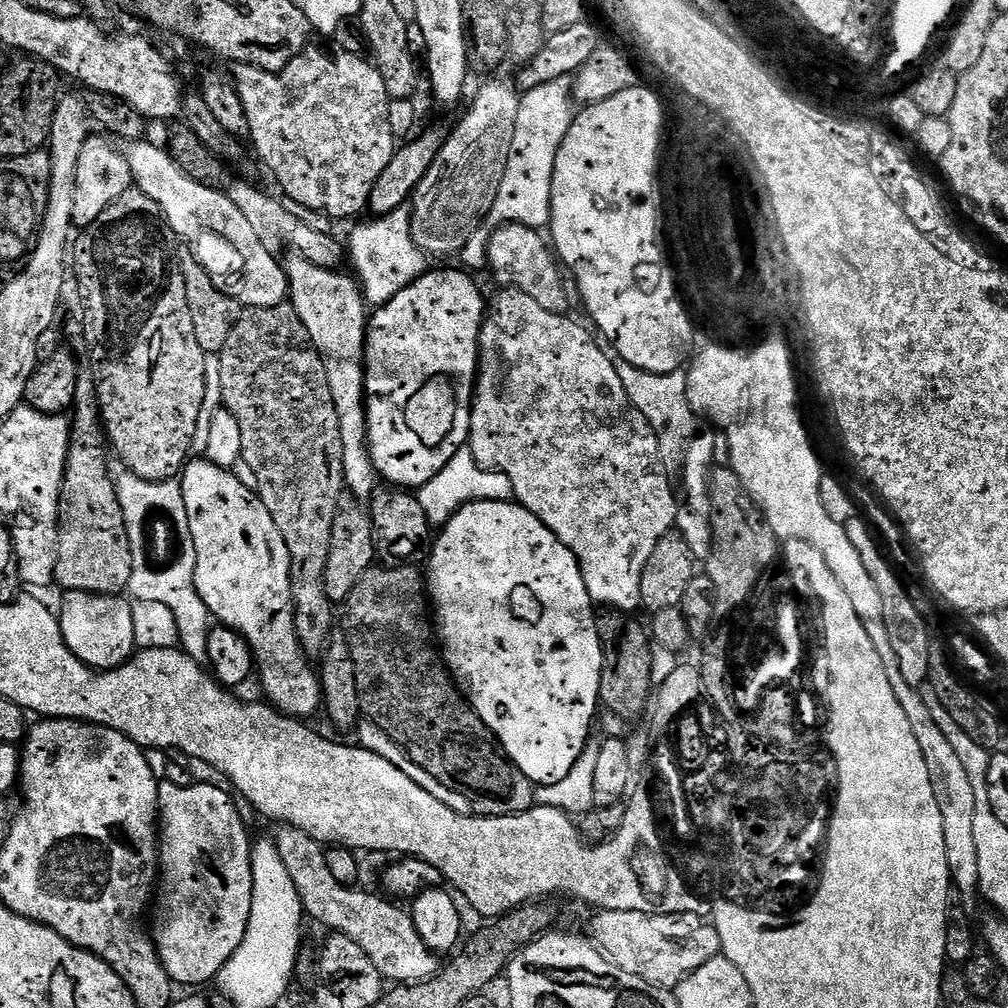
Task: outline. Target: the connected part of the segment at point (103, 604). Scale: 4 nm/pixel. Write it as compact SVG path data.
M64 592L58 619L66 646L93 670L111 670L127 664L137 651L132 606L123 595L99 596L93 592Z

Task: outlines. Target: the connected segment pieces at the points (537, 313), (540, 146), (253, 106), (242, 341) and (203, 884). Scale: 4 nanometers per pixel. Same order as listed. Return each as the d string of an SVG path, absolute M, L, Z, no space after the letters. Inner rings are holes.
M517 288L500 290L496 301L487 305L484 325L480 331L480 371L476 374L476 395L472 397L467 447L471 448L478 466L488 472L506 474L506 478L510 478L515 503L530 510L530 514L537 516L576 555L584 575L586 590L593 602L597 605L608 604L604 606L617 612L632 614L635 613L635 608L641 607L642 570L646 570L646 562L650 562L654 546L658 546L658 542L662 542L662 538L675 529L678 492L664 469L658 438L650 422L646 422L642 413L632 407L626 394L626 386L622 386L622 378L618 378L613 357L600 349L601 341L591 331L588 333L582 325L575 324L574 321L567 320L568 318L559 312L542 310L542 306L538 306L538 302L530 298L530 294L519 292Z
M565 78L546 82L524 92L520 98L520 115L526 120L528 116L528 144L524 138L520 138L512 149L498 198L492 207L491 219L501 220L499 223L504 226L521 224L527 228L544 230L549 227L552 218L554 158L558 158L562 138L566 138L574 115L573 81Z
M309 46L298 58L294 58L294 62L290 62L290 66L286 66L281 72L267 72L249 64L236 64L234 70L236 70L234 83L242 98L246 118L250 122L250 144L253 144L251 147L254 149L259 163L267 171L268 168L272 171L272 176L280 183L281 190L294 203L301 204L302 207L309 208L312 212L333 216L336 220L348 220L351 216L358 215L360 211L363 213L368 207L368 199L374 190L374 182L378 182L382 170L386 170L386 166L390 166L390 158L398 147L398 141L391 133L390 128L390 93L386 90L386 82L382 82L382 74L377 70L375 63L369 62L363 56L352 56L349 52L340 52L336 54L336 57L327 56L326 53L319 52L315 46Z
M285 302L274 306L273 308L250 308L241 311L240 320L234 326L234 330L230 334L230 338L226 338L226 346L223 352L219 353L221 362L221 374L222 374L222 400L223 407L230 414L234 414L234 418L238 418L238 426L242 429L242 454L240 455L241 461L244 461L247 466L250 466L251 470L254 470L255 477L258 478L258 488L255 490L257 496L260 497L260 501L266 506L266 510L270 510L270 518L274 518L274 526L278 526L278 534L282 534L282 538L286 542L286 550L290 550L290 574L292 575L292 601L296 609L294 610L294 622L296 623L296 633L300 639L300 644L304 647L304 653L309 658L320 658L326 649L328 649L328 641L332 639L334 635L334 629L332 629L332 611L334 611L334 605L330 598L326 598L326 558L330 558L330 530L334 530L334 514L338 510L338 498L345 492L344 487L344 471L342 470L342 430L338 430L338 410L334 410L334 397L330 394L330 378L326 378L326 366L322 362L320 357L320 351L312 345L312 339L310 334L306 330L306 326L302 326L302 322L298 318L298 314L292 309L291 303Z
M167 782L160 785L160 811L158 813L158 891L154 896L154 916L156 912L156 924L151 925L152 940L156 944L156 952L160 955L166 974L170 974L173 985L180 984L208 984L219 977L220 971L230 962L234 950L242 946L242 938L246 938L246 926L250 922L250 910L252 909L252 846L253 837L248 837L248 828L240 821L240 812L232 805L232 800L220 788L212 784L195 782L183 788Z

